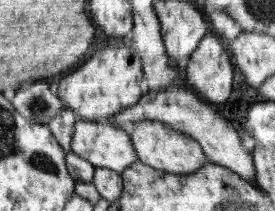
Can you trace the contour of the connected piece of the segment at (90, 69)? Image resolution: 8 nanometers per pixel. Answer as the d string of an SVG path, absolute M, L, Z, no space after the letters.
M125 46L105 48L93 54L93 58L89 58L73 74L59 80L58 98L66 108L84 120L96 122L137 105L143 95L141 81L143 81L143 62L137 52L131 52L131 48Z

